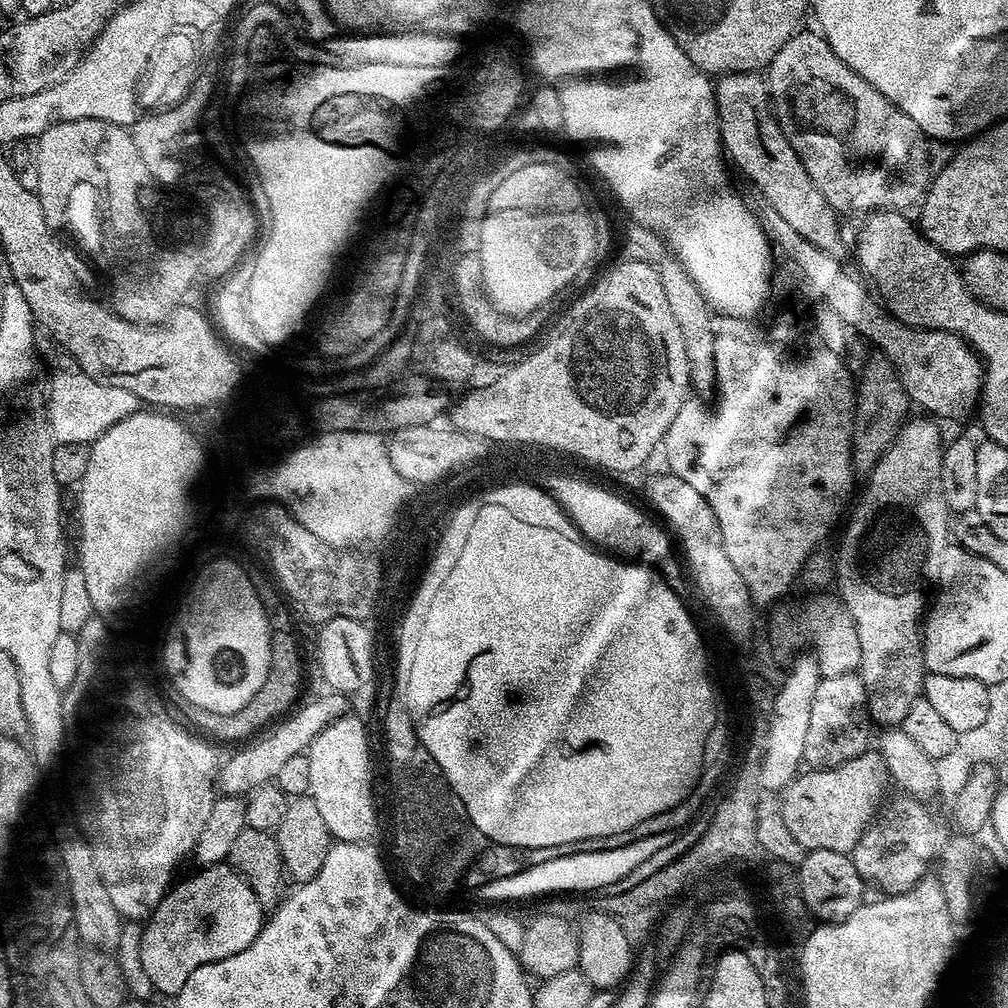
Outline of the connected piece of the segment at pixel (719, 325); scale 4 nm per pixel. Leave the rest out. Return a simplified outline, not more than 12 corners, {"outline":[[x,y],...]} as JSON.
{"outline":[[670,259],[659,263],[689,383],[715,385],[726,323],[695,296]]}

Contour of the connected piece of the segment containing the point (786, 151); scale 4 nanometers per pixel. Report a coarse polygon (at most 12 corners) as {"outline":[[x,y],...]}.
{"outline":[[759,83],[716,92],[743,175],[844,275],[869,290],[828,197],[802,174]]}

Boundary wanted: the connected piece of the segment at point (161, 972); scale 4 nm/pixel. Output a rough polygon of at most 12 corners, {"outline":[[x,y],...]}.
{"outline":[[208,862],[143,924],[142,967],[174,998],[262,935],[262,909]]}

